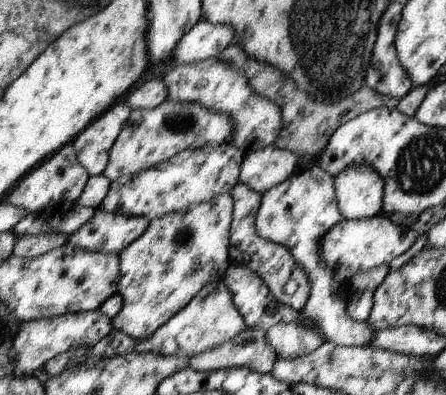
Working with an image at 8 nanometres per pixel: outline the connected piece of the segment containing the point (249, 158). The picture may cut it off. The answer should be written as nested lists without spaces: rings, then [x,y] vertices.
[[[275,144],[244,154],[239,182],[264,194],[290,176],[302,157]]]

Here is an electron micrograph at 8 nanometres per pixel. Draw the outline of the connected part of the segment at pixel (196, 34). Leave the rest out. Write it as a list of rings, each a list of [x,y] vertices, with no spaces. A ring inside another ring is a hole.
[[[201,18],[174,47],[171,60],[177,65],[191,65],[216,58],[224,48],[235,42],[228,25],[213,25]]]

